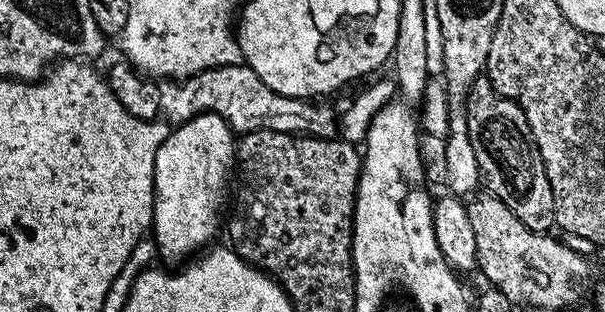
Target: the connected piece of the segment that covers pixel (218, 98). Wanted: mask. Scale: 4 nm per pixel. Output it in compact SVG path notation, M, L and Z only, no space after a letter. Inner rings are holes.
M120 61L107 73L108 86L127 112L138 119L155 121L163 118L178 125L193 116L216 114L236 134L253 131L306 134L312 138L332 139L339 131L339 115L323 101L289 98L265 85L261 77L244 63L211 67L187 80L155 80L141 76L130 64Z

